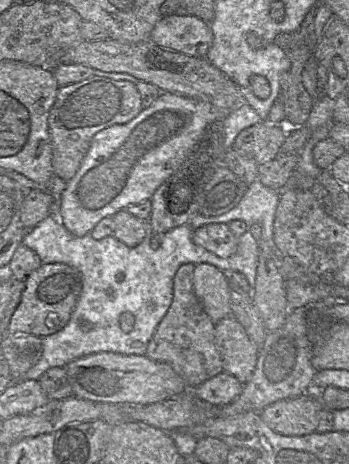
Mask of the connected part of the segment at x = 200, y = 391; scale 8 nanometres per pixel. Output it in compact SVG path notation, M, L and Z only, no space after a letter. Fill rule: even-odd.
M222 372L197 388L189 388L198 400L212 406L222 407L234 402L242 392L243 385L239 380Z

